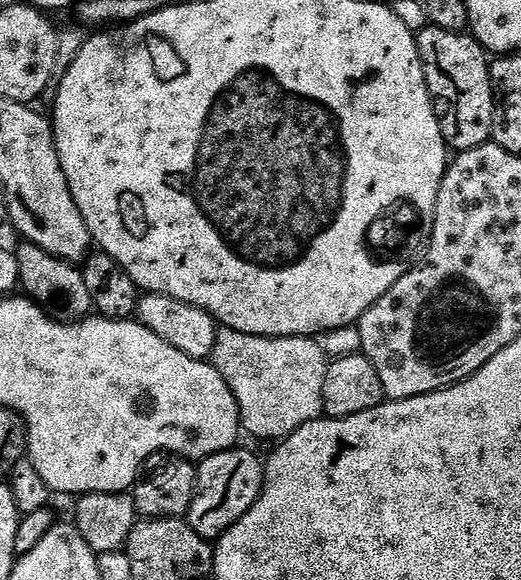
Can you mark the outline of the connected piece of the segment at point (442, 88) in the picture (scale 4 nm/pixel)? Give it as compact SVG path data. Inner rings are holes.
M429 24L417 31L416 37L426 83L447 147L461 152L486 145L491 141L490 133L494 127L494 89L487 51L469 32L444 32L444 28Z

